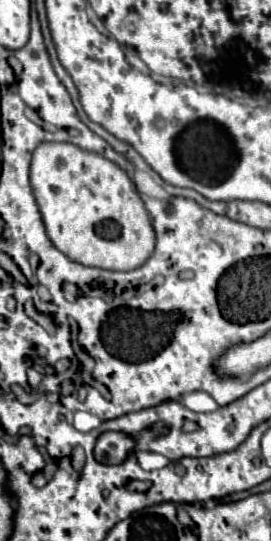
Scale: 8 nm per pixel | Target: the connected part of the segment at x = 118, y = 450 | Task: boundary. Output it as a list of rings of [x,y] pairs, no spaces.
[[[104,432],[94,446],[94,456],[102,464],[120,464],[132,448],[134,440],[130,436],[122,432]]]

